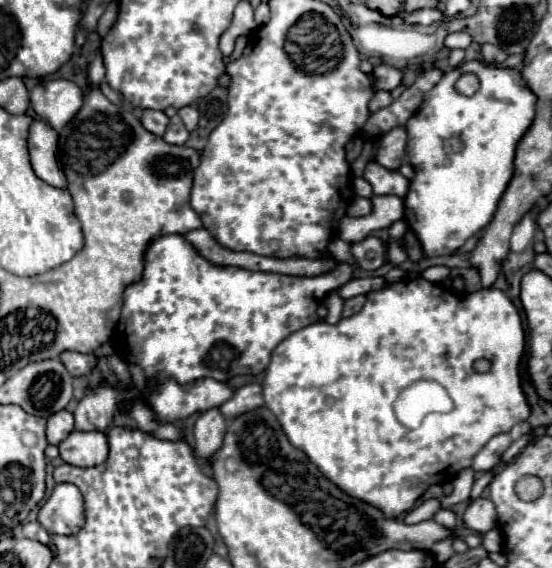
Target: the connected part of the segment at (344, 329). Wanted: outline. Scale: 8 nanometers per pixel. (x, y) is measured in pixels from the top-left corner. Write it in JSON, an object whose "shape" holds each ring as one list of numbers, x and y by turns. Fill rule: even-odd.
{"shape":[[424,278,414,280,400,280,394,284,386,284,382,290,374,290,366,294,366,304,360,312,356,312,350,318,342,318,336,324,328,324,324,320,314,322,306,328,300,328,298,332,292,332,288,338,284,338,272,352,272,360,266,368,264,376,264,402,266,406,280,418,280,424,284,432,288,434,288,440,292,446,300,448,310,462,342,492,346,492,352,498,358,498,370,506,376,506,384,518,398,518,400,514,408,512,416,500,424,494,424,490,432,484,446,484,452,482,454,476,470,468,472,458,486,446,490,438,502,432,510,432,510,428,516,422,522,422,530,416,530,408,526,404,526,398,520,388,520,376,518,376,518,364,524,354,524,330,522,320,516,310,516,306,510,302,510,298,498,290,498,288,482,288,472,294,454,294,452,290,444,288,442,284,432,284],[486,358,490,360,492,368,486,374,480,374,472,368,474,360]]}

